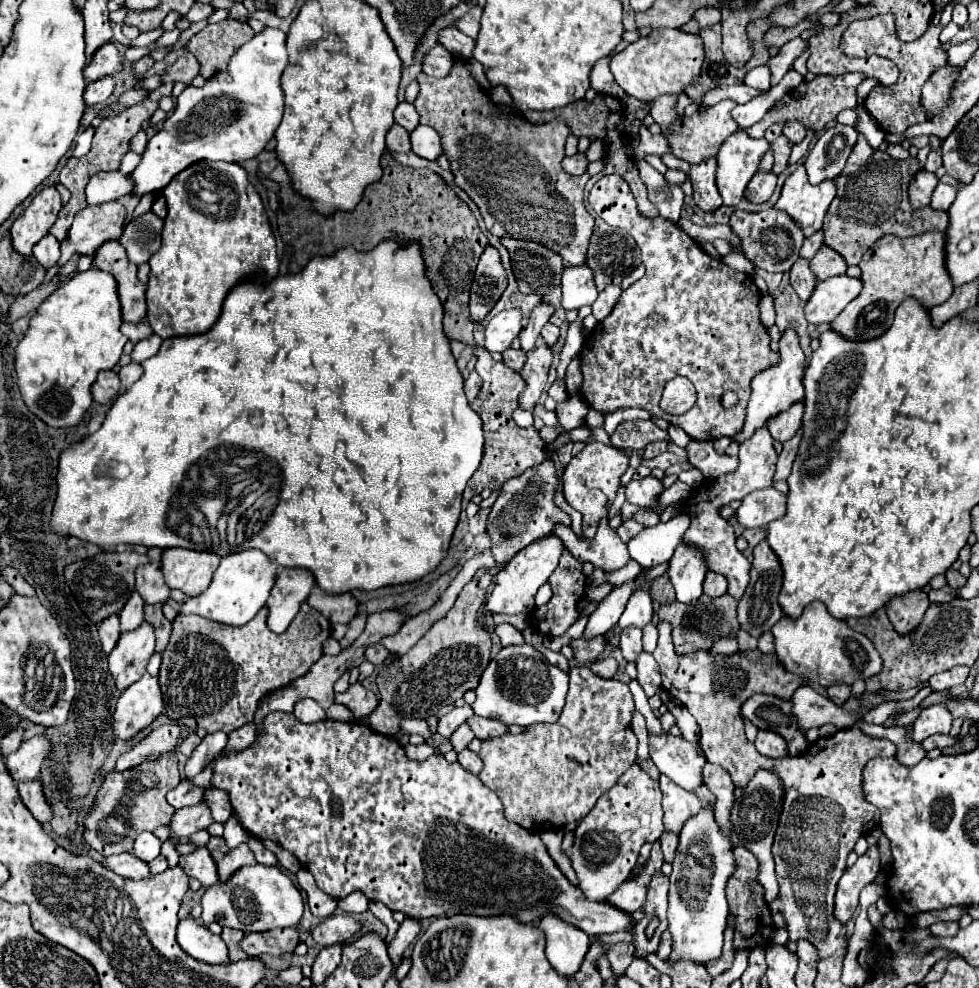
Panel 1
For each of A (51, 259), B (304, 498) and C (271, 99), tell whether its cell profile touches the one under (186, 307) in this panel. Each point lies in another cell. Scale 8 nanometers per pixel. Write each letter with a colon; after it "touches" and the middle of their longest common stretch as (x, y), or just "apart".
A: apart
B: touches (222, 304)
C: touches (184, 169)

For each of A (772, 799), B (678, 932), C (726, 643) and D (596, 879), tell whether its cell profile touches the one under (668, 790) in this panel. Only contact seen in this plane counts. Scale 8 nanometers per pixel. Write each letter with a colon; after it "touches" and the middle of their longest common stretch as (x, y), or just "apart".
A: apart
B: touches (690, 818)
C: apart
D: touches (661, 806)

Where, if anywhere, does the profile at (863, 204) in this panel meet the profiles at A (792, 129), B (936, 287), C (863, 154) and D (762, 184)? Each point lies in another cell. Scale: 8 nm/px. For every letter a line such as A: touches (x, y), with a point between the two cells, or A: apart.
A: apart
B: touches (900, 237)
C: touches (860, 168)
D: apart

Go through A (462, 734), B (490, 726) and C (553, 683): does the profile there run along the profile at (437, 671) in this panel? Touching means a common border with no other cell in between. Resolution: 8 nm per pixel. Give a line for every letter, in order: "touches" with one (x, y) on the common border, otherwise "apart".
A: apart
B: apart
C: touches (481, 673)

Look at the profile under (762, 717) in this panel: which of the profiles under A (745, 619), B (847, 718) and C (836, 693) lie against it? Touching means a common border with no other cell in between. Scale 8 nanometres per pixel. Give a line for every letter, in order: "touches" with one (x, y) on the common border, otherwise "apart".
A: apart
B: touches (796, 716)
C: apart

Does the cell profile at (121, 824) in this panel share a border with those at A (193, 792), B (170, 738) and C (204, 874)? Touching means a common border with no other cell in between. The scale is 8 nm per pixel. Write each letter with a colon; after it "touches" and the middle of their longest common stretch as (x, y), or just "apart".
A: touches (168, 792)
B: touches (144, 761)
C: apart

